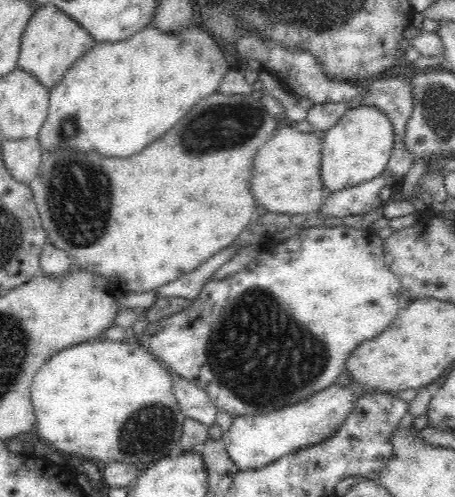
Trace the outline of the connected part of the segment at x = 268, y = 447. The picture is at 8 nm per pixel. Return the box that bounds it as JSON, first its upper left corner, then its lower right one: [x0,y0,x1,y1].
[222,384,373,471]

